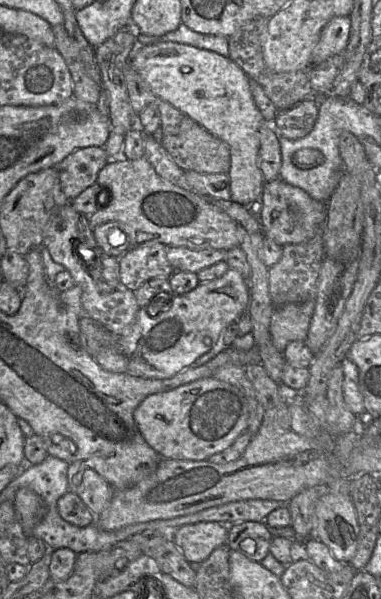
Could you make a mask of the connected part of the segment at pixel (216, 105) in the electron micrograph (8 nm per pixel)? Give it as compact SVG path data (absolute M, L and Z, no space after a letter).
M158 42L154 44L148 45L137 45L135 48L132 57L130 59L131 65L134 70L140 75L142 80L148 85L151 91L161 98L162 100L170 103L176 109L181 111L185 116L190 117L199 125L201 125L204 129L206 129L209 133L219 138L221 141L226 143L229 147L230 151L230 168L228 170L228 177L230 180L230 200L238 203L240 205L251 207L251 210L256 211L256 205L258 204L258 200L261 196L263 185L265 184L263 175L259 169L258 165L258 153L260 148L260 128L266 123L263 119L263 116L259 109L256 107L251 90L249 85L249 77L246 73L229 57L222 56L213 51L204 50L189 44L185 43L176 43L176 42Z

